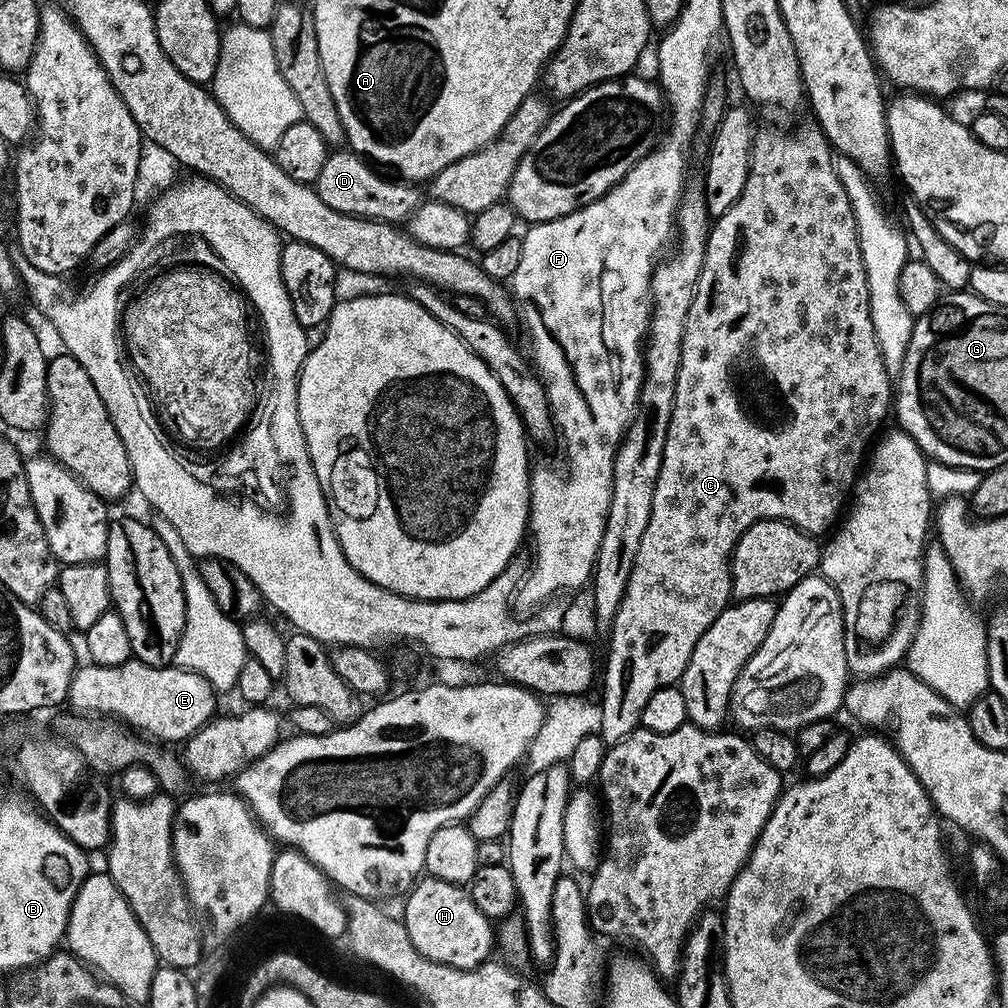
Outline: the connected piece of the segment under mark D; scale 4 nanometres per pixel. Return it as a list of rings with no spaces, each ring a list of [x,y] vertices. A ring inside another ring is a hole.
[[[349,149],[331,151],[316,179],[316,189],[321,198],[330,206],[342,212],[363,217],[388,221],[396,224],[405,220],[416,210],[420,198],[415,185],[396,179],[390,180],[378,174],[378,171],[365,157]]]

